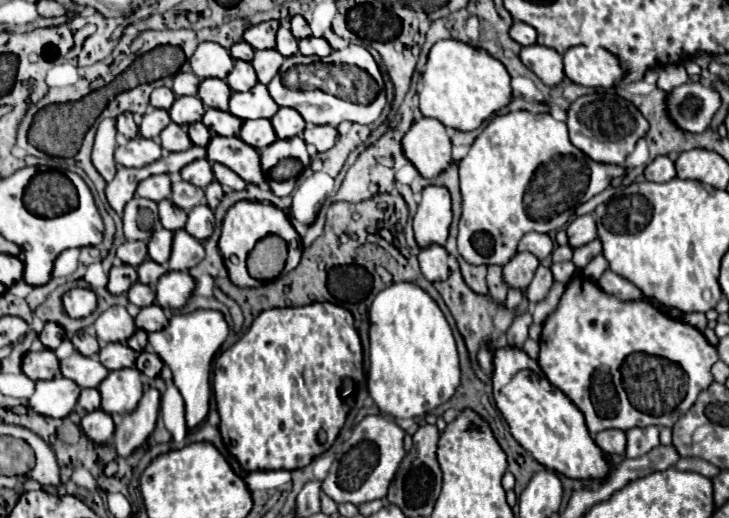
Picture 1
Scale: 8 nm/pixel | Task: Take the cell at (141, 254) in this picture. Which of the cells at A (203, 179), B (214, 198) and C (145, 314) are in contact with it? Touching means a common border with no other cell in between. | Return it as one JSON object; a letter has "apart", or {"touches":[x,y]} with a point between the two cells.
{"A":"apart","B":"apart","C":"apart"}

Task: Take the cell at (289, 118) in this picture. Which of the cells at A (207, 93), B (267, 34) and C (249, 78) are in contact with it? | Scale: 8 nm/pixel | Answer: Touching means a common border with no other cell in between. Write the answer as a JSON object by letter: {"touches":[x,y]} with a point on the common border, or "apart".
{"A":"apart","B":"apart","C":"apart"}

